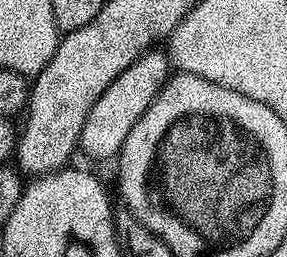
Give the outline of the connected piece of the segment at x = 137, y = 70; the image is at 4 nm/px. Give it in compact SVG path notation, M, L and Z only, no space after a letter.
M154 48L147 51L131 68L127 68L118 78L113 81L111 88L95 100L95 108L87 116L87 124L83 124L81 141L79 143L80 153L89 158L116 159L120 155L127 136L131 136L131 128L151 108L151 100L155 100L157 93L161 91L165 81L171 77L171 63L168 53L164 49Z

